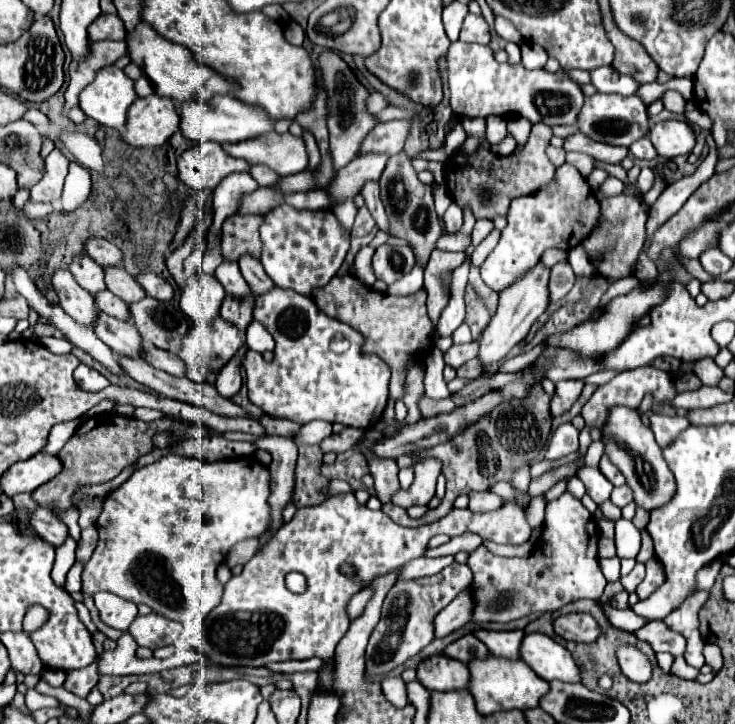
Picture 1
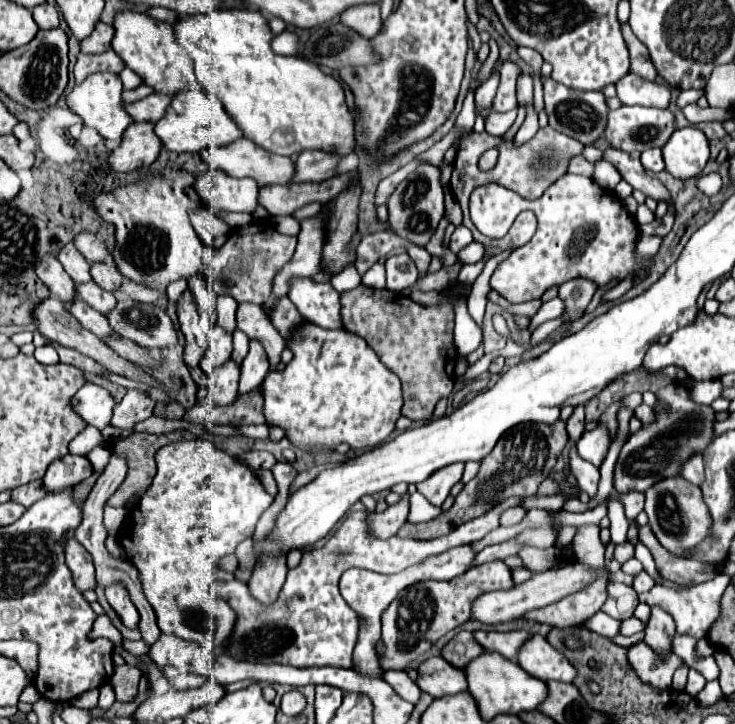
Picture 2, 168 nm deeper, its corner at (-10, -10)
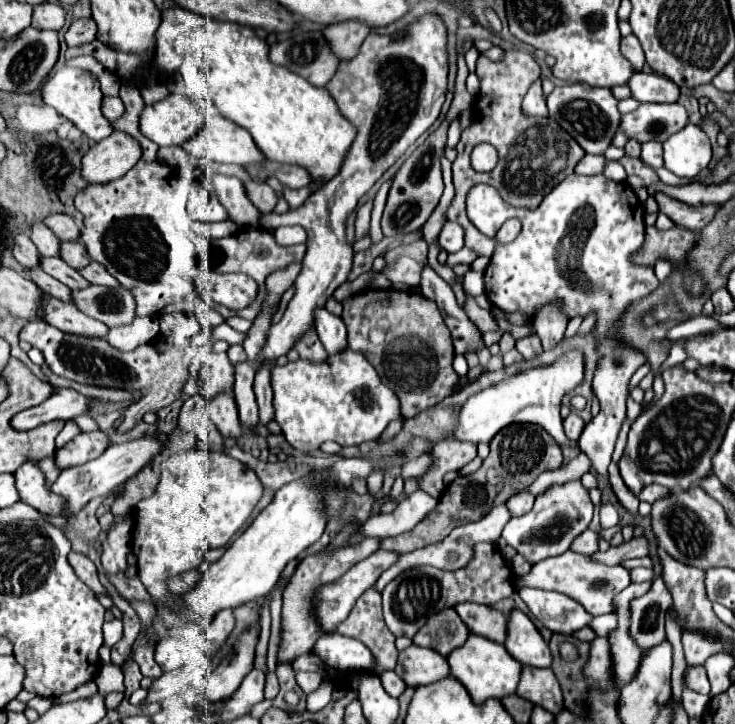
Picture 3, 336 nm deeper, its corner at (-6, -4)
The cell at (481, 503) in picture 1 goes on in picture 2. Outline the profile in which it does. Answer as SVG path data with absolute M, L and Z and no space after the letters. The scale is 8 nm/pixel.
M516 506L516 508L508 508L504 514L502 514L502 518L500 518L500 524L502 526L514 526L514 524L518 524L518 522L522 522L522 518L526 516L526 508L522 508L522 506Z

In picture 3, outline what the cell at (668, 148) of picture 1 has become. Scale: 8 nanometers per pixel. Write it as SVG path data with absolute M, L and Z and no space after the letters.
M686 124L664 142L664 168L682 178L694 178L708 166L712 148L708 136L696 124Z

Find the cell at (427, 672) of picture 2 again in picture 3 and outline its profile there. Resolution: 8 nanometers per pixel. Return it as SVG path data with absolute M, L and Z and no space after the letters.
M412 644L410 648L400 652L396 672L408 686L422 686L448 678L450 666L448 660L438 652L434 652L432 648Z

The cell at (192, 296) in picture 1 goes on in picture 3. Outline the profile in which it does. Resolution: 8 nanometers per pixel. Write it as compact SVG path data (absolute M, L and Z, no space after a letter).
M216 352L212 354L210 362L202 364L200 374L198 374L198 386L200 386L200 396L204 400L212 400L222 390L232 390L234 384L234 370L228 360L226 352Z

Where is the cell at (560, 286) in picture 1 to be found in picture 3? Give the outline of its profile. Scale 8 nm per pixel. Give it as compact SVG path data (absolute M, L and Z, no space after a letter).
M526 336L526 338L520 338L520 340L516 342L516 350L518 350L526 360L530 360L530 358L534 358L534 356L538 356L538 354L542 352L542 342L540 342L538 336Z

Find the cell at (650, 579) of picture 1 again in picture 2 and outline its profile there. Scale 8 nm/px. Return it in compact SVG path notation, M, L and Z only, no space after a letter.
M652 608L652 618L646 626L644 642L654 650L656 656L666 658L672 652L672 640L676 634L674 620L662 608Z

